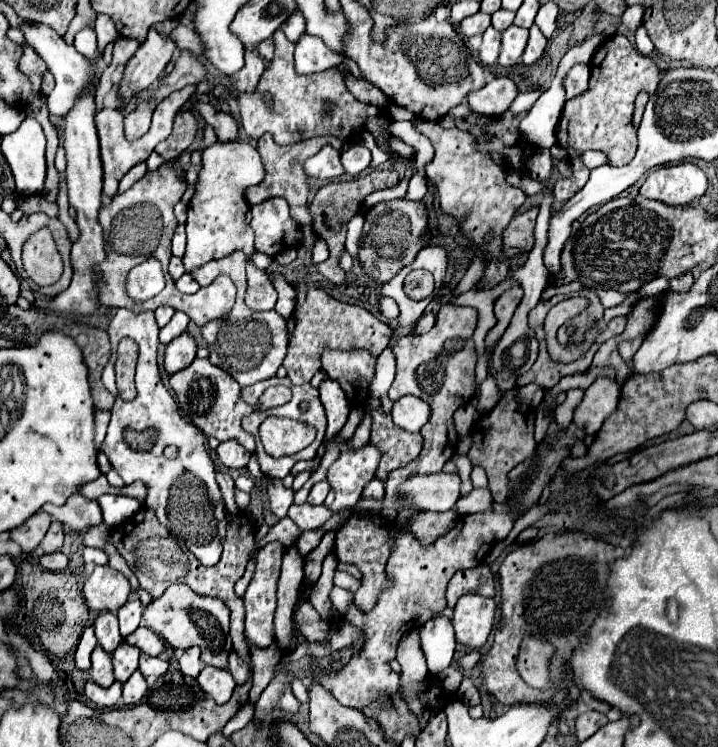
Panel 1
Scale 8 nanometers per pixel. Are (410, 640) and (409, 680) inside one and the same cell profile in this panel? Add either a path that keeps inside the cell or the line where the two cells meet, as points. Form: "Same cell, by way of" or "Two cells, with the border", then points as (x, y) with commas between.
Same cell, by way of (411, 660)

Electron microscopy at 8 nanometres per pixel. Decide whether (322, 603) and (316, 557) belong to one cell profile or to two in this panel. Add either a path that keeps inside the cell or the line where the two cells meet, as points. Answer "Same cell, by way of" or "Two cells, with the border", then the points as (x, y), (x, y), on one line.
Two cells, with the border (308, 590), (319, 580), (319, 577), (321, 576), (323, 570), (323, 561), (325, 561), (325, 557), (327, 557), (329, 553), (333, 553)

